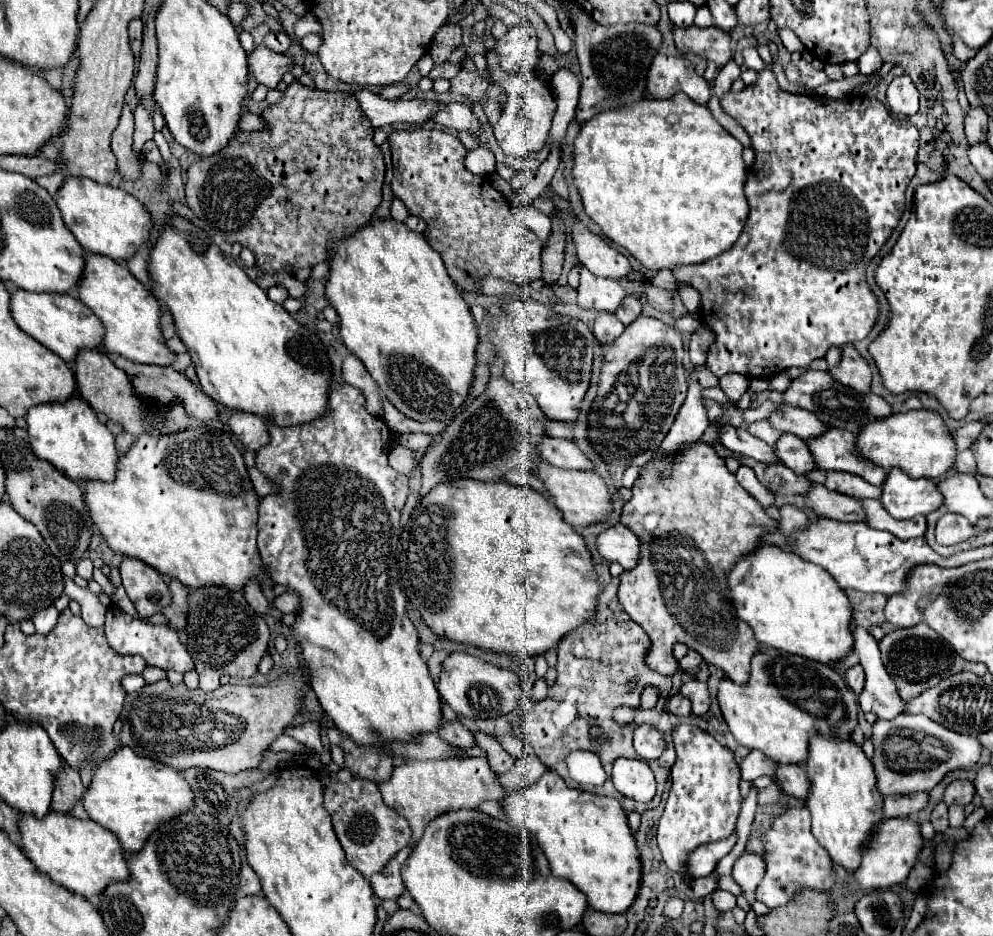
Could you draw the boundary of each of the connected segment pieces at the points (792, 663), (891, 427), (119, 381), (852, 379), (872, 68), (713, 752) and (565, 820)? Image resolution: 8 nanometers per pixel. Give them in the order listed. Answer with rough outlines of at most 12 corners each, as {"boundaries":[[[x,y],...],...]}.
{"boundaries":[[[761,646],[721,680],[735,740],[803,764],[813,734],[851,740],[855,694],[831,666]],[[935,410],[867,424],[863,458],[913,478],[955,466],[953,432]],[[99,350],[79,352],[77,392],[133,434],[189,428],[179,402],[165,420]],[[853,344],[829,370],[855,392],[871,390],[871,368]],[[869,46],[857,60],[859,72],[877,72],[883,64],[877,48]],[[675,726],[657,842],[687,880],[689,854],[735,830],[735,754]],[[557,772],[501,800],[555,878],[627,912],[641,854],[615,798]]]}

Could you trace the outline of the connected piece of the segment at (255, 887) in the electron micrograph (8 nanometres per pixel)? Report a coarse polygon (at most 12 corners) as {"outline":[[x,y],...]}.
{"outline":[[243,860],[241,890],[245,894],[261,894],[259,876]]}

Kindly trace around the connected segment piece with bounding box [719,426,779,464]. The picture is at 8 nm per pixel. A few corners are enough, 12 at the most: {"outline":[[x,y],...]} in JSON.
{"outline":[[733,426],[719,430],[727,450],[763,464],[779,464],[773,448]]}

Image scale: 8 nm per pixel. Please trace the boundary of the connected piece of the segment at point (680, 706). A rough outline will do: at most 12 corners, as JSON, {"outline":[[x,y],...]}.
{"outline":[[683,694],[669,698],[669,712],[677,718],[693,714]]}

